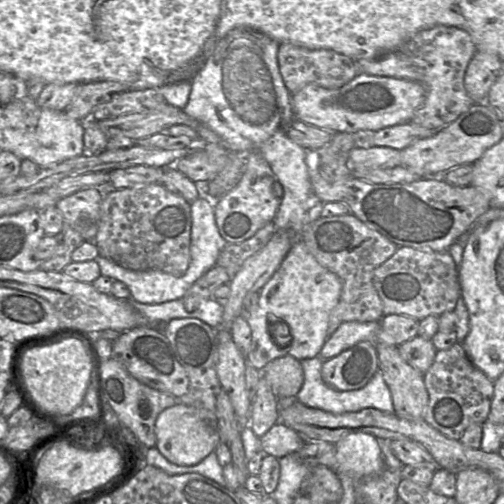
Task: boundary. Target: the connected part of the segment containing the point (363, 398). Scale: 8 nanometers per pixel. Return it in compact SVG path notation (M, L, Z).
M319 356L301 360L304 372L304 381L300 391L296 395L298 402L309 408L320 409L332 414L357 412L365 408L374 408L385 413L394 413L390 390L379 370L363 388L352 391L338 391L328 386L323 381L321 375L323 362L324 360L322 360Z

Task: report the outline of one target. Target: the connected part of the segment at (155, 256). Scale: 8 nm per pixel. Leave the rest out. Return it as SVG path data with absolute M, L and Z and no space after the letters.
M160 183L103 193L94 243L100 256L130 270L159 269L173 276L185 274L190 263L191 203Z

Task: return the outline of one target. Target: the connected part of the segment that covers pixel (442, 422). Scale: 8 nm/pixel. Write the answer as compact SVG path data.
M461 343L436 352L430 368L423 375L428 404L423 420L447 438L459 440L472 424L483 424L489 415L494 395L494 381L476 368Z

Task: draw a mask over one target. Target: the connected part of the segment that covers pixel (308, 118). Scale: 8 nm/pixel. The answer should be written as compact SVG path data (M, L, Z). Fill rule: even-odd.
M360 73L340 88L328 89L307 84L291 94L297 120L332 132L375 132L408 123L425 101L425 88L418 82Z

